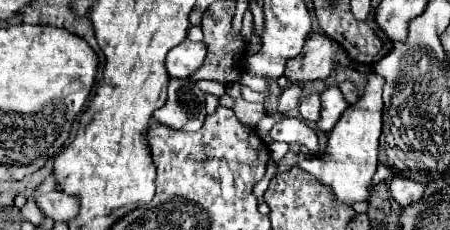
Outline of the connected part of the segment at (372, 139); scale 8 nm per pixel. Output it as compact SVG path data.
M355 66L357 72L367 76L367 86L365 92L359 96L355 104L351 104L335 124L335 128L329 134L327 150L329 154L323 158L299 158L297 164L301 170L313 174L317 180L321 180L325 186L329 186L337 200L345 202L347 206L355 202L365 202L371 194L371 178L377 168L377 154L379 154L379 136L381 136L381 112L383 112L383 100L381 100L381 90L383 90L383 78L375 74L373 66Z

